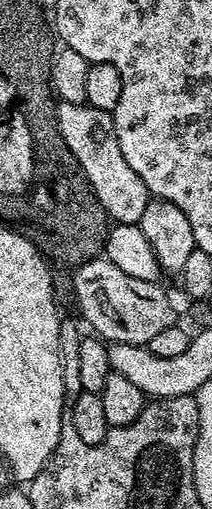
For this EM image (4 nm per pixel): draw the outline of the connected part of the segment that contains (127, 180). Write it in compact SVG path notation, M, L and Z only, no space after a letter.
M59 103L55 107L55 118L61 139L65 139L69 151L83 169L108 218L121 225L138 225L141 215L145 215L149 194L141 175L137 175L137 171L125 163L125 155L121 155L114 116L106 109L95 109L86 103Z

